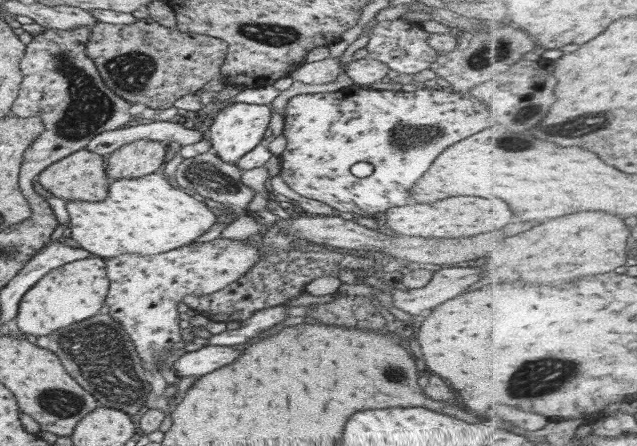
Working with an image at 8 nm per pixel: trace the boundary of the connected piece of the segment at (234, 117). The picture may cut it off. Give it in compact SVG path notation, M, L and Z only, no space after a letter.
M232 102L220 109L211 119L206 136L211 143L211 151L222 161L235 165L245 153L248 153L255 145L260 143L262 134L270 121L270 107L268 105L256 105L251 103Z

